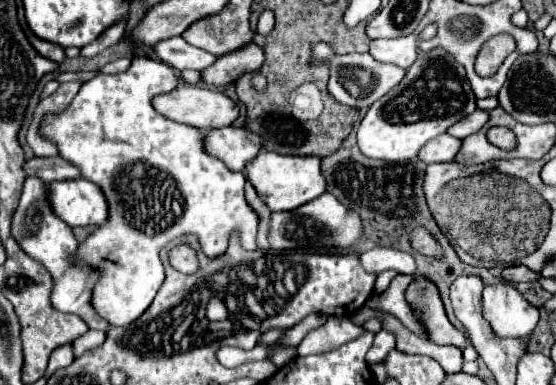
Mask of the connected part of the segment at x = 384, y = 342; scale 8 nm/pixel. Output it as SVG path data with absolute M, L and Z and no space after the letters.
M376 333L376 339L374 339L372 347L370 347L368 353L366 353L366 361L368 361L370 365L380 363L380 361L388 355L388 351L392 351L394 343L396 343L394 333Z

